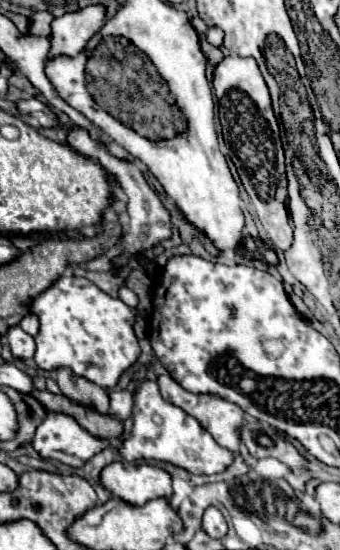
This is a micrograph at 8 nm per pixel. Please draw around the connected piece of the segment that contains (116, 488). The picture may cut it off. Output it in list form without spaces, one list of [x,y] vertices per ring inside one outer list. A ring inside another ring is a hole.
[[[110,463],[102,471],[104,487],[130,505],[144,505],[150,499],[172,497],[172,477],[152,465]]]

